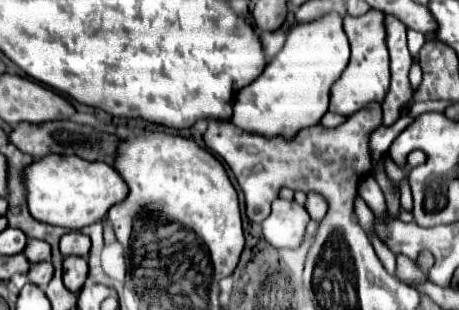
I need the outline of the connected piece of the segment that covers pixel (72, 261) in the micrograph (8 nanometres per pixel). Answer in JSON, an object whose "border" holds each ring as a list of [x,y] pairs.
{"border":[[[66,257],[64,259],[64,285],[68,291],[78,293],[88,277],[88,261],[84,257]]]}

